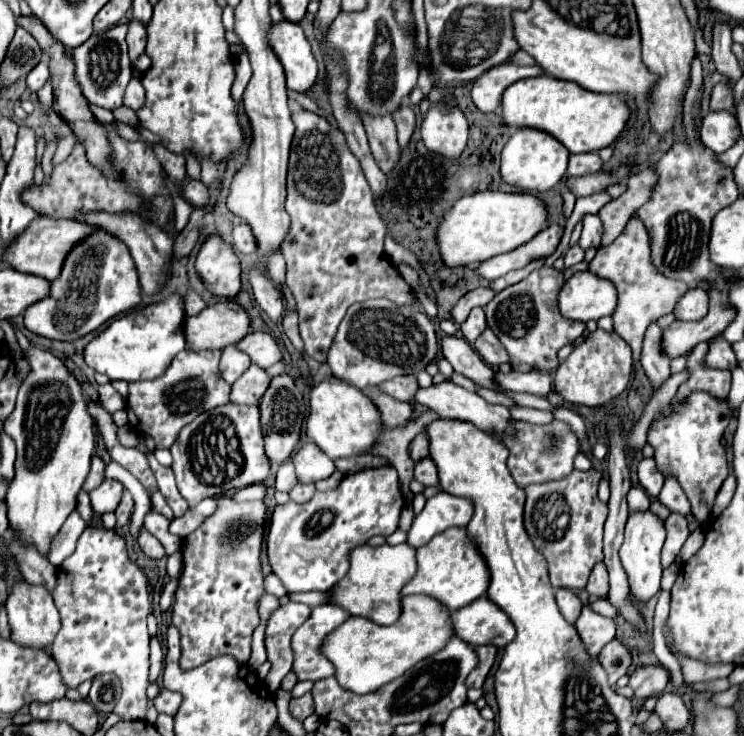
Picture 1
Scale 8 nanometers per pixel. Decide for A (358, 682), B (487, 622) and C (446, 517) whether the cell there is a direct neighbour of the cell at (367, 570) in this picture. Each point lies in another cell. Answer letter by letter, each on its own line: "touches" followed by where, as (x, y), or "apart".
A: touches (382, 624)
B: apart
C: touches (411, 545)

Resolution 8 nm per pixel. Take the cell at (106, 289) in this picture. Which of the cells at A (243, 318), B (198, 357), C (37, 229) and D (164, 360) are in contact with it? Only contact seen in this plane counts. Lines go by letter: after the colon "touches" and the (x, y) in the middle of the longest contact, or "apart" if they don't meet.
A: apart
B: apart
C: touches (71, 251)
D: touches (126, 312)

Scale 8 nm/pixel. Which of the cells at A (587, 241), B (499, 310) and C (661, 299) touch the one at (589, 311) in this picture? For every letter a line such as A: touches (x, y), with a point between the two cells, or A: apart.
A: apart
B: touches (559, 307)
C: touches (611, 282)

